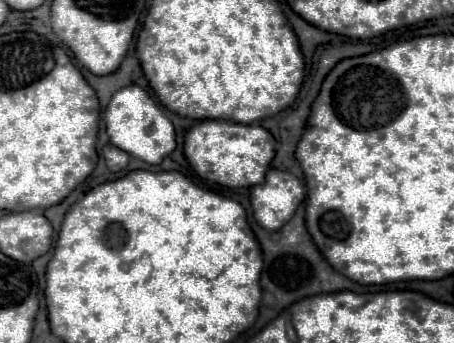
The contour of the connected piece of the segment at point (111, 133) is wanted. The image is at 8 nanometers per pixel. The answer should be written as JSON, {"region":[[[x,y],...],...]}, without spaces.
{"region":[[[128,85],[114,93],[114,97],[110,99],[110,103],[106,107],[104,121],[106,121],[106,133],[114,147],[118,147],[130,155],[138,155],[138,159],[142,159],[150,165],[158,165],[176,147],[174,127],[172,127],[170,119],[152,101],[152,97],[138,85]]]}

